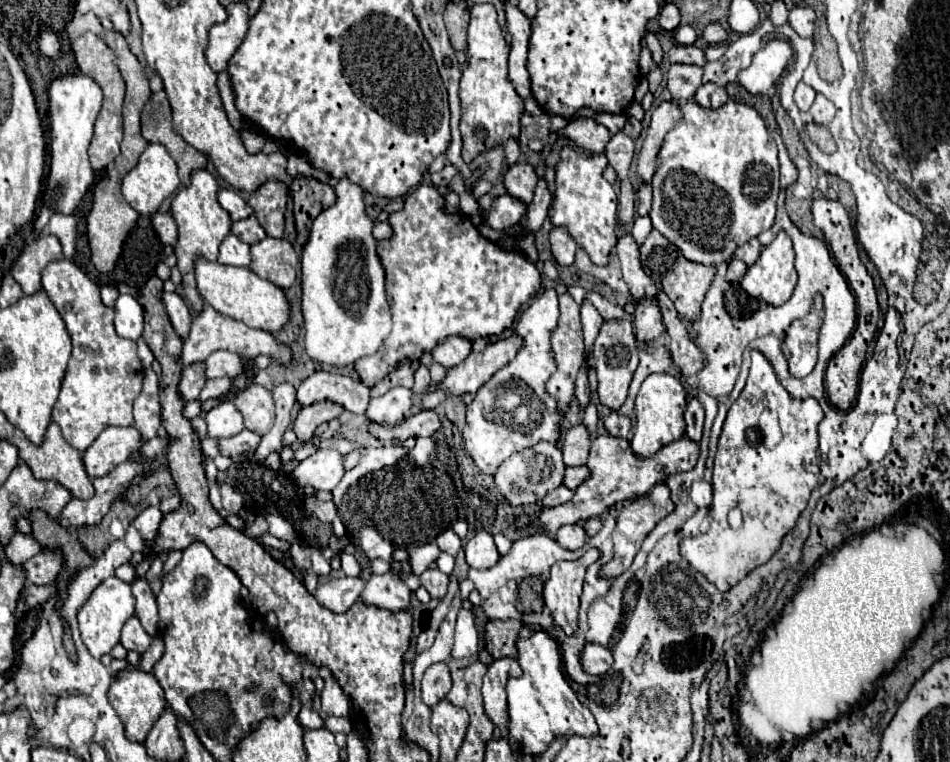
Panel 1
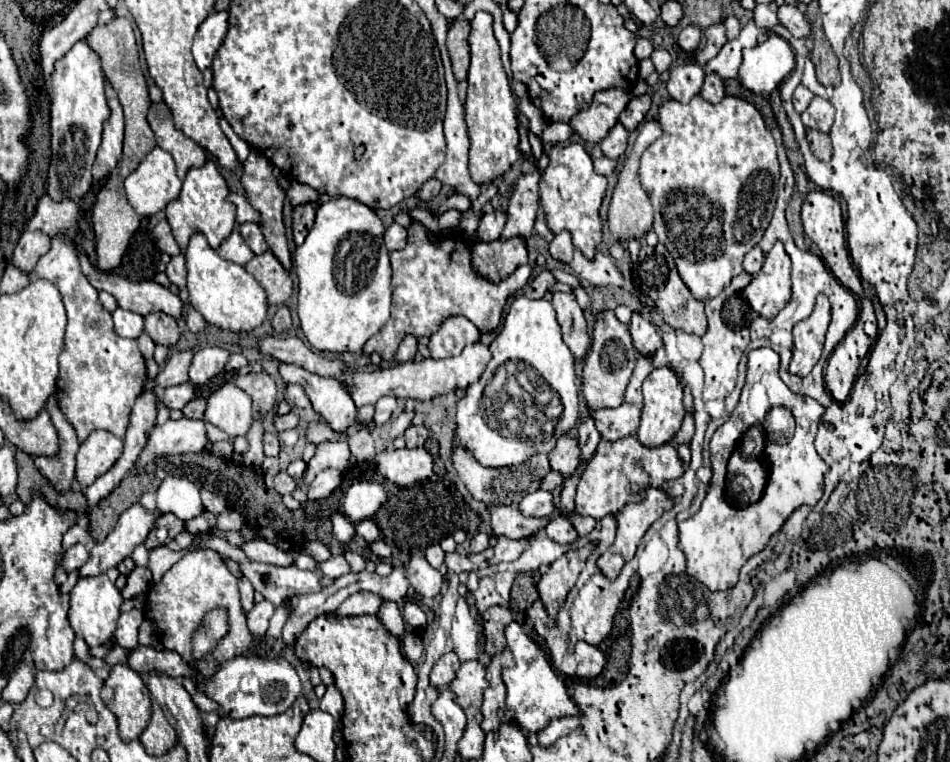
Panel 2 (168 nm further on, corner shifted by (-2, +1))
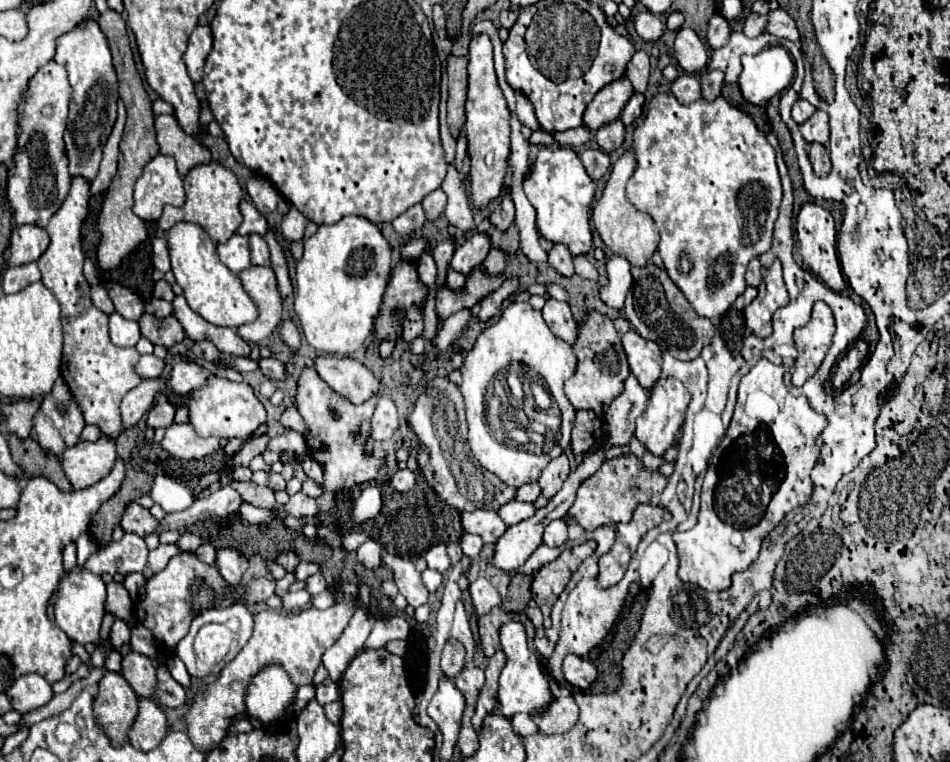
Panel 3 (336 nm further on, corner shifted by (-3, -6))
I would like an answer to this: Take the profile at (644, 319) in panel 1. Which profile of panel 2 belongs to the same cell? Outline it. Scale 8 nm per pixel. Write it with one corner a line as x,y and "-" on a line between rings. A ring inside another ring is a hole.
640,312
632,314
632,320
628,326
630,326
632,340
634,340
634,348
640,354
652,356
662,346
662,338
660,338
656,326
648,318
644,318

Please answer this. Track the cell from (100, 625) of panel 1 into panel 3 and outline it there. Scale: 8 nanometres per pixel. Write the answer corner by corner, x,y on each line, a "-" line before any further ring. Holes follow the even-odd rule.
75,567
61,575
57,599
55,599
55,623
57,627
75,643
97,643
101,619
105,615
105,583
99,575
91,573
85,567

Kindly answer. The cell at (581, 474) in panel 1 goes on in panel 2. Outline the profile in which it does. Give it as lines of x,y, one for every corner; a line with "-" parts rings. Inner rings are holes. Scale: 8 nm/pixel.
548,472
546,478
544,478
544,482
542,482
542,490
554,490
554,488
562,486
564,480
566,478
560,472

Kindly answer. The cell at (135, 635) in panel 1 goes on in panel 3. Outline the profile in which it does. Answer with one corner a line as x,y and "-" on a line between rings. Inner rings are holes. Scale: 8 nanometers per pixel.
117,619
111,627
111,633
109,633
109,641
115,649
119,649
121,645
127,645
129,643
129,637
131,637
131,631
129,631
129,625
121,619

